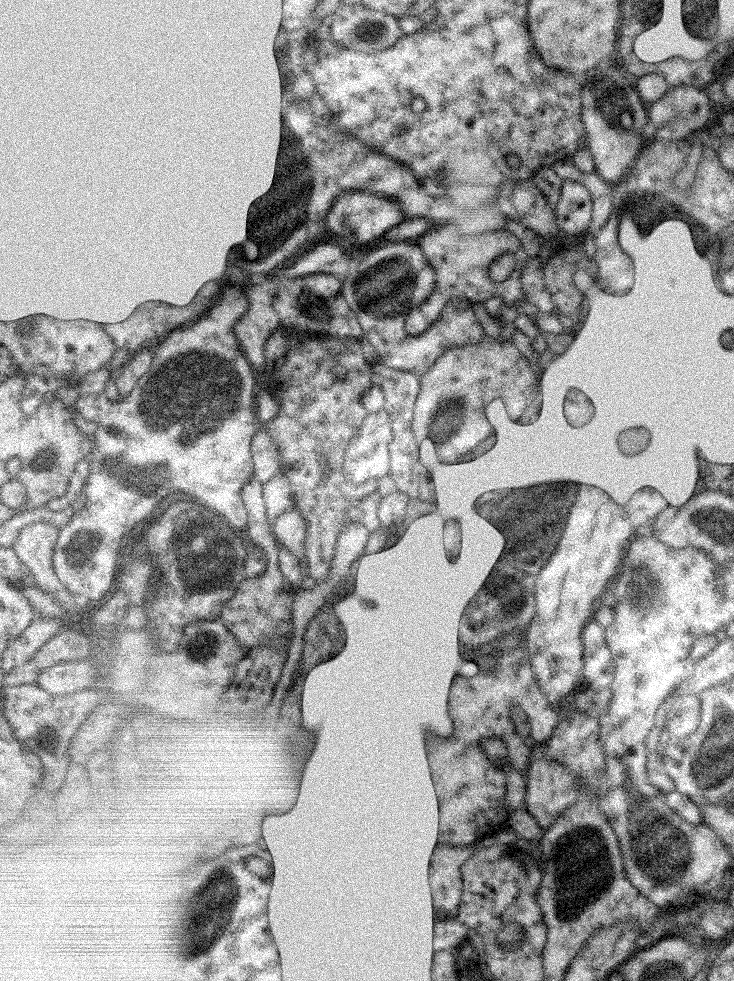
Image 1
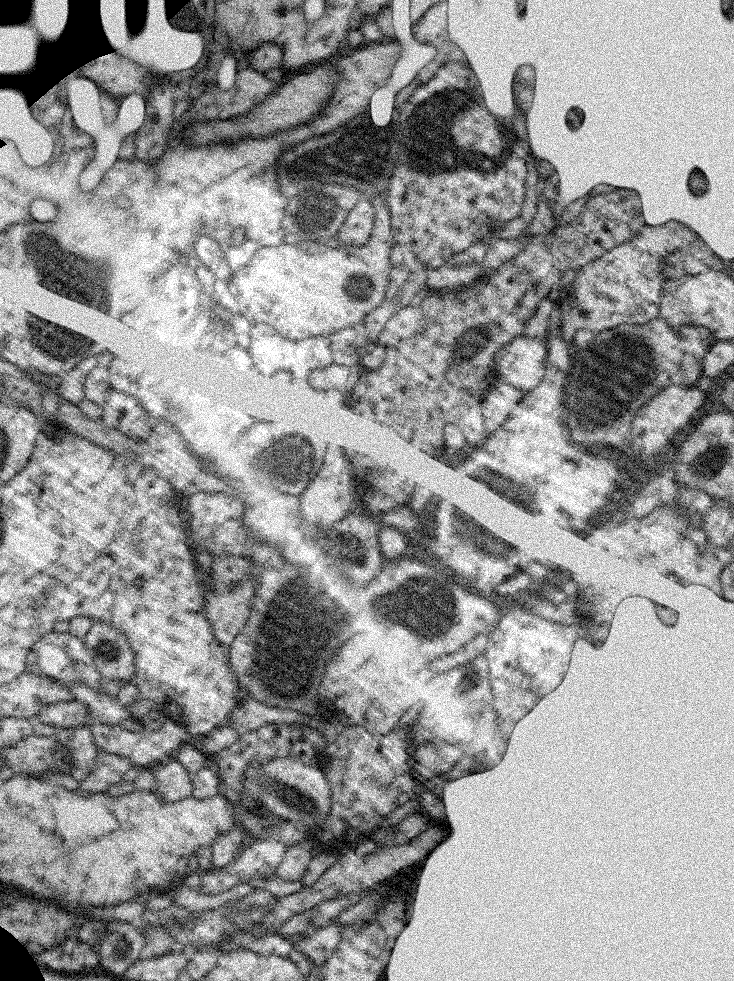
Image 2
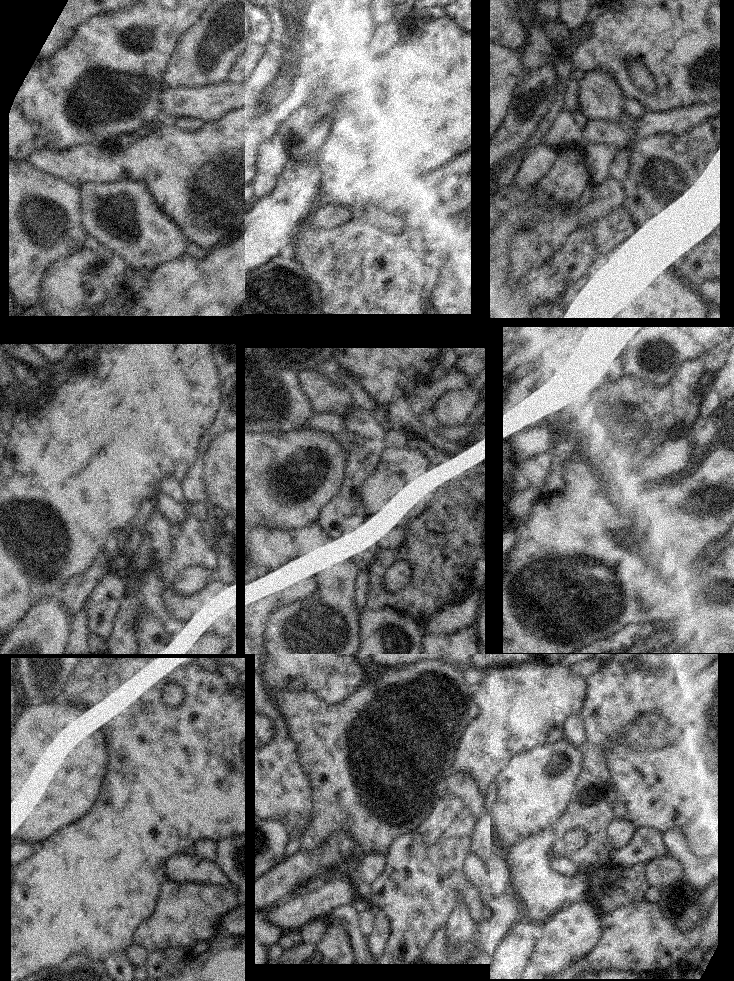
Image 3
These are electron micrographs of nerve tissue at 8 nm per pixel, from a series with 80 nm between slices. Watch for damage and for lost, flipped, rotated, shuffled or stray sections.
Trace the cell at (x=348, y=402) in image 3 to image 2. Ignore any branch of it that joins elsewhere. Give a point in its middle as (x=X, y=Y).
(x=358, y=226)

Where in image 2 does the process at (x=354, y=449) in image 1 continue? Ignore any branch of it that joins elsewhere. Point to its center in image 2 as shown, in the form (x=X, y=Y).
(x=411, y=319)

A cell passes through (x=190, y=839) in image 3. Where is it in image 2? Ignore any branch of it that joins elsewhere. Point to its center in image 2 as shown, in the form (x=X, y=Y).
(x=79, y=527)

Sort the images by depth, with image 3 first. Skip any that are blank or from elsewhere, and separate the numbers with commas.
3, 1, 2

